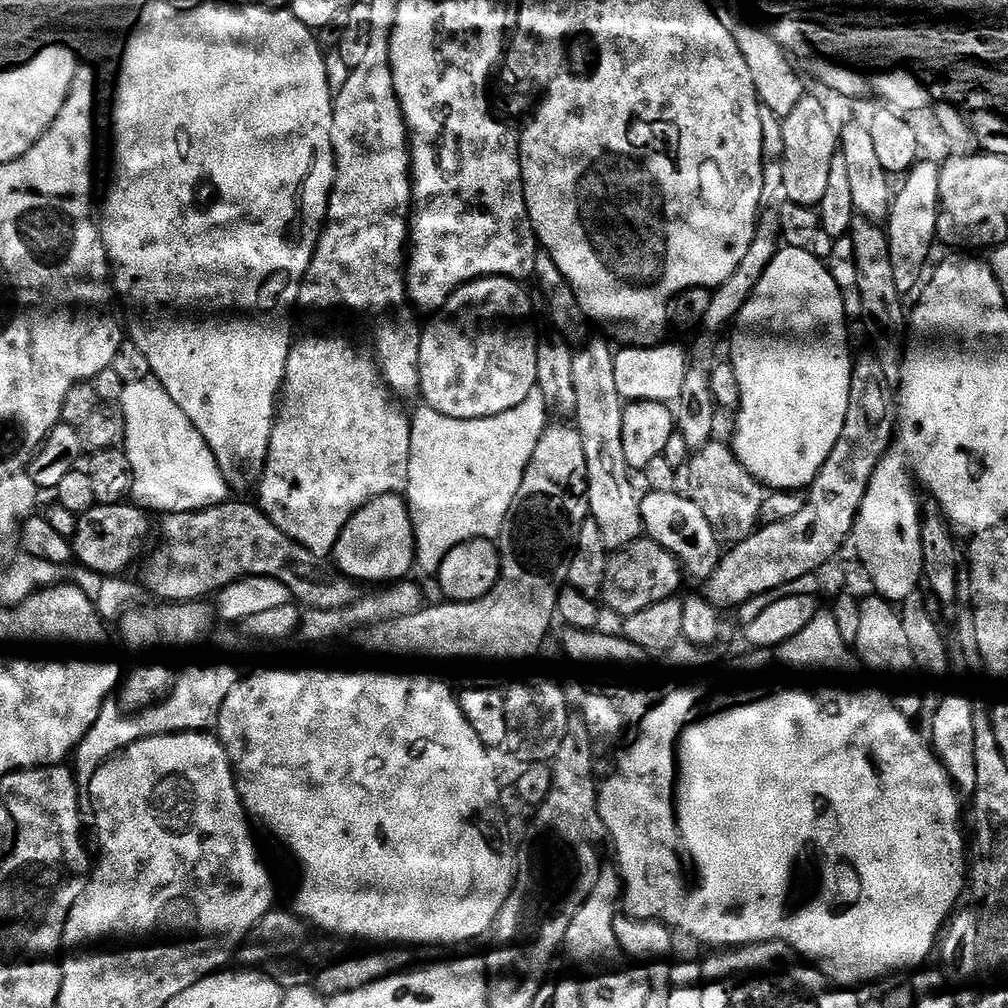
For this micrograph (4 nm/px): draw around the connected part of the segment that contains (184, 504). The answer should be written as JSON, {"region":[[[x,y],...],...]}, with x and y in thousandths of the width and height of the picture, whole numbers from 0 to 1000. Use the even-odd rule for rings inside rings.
{"region":[[[148,375],[142,381],[124,384],[123,393],[117,402],[117,409],[123,419],[121,446],[127,452],[131,467],[130,495],[140,505],[148,509],[159,508],[158,510],[201,508],[203,504],[212,504],[215,500],[223,499],[227,495],[226,479],[218,468],[208,442],[200,435],[200,431],[196,431],[196,427],[185,415],[185,411],[177,407],[169,391],[165,391],[165,387],[155,376]]]}

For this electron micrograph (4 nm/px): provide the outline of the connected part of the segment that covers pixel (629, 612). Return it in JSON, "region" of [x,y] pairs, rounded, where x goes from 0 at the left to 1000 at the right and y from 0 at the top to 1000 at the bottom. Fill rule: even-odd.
{"region":[[[635,538],[626,545],[620,560],[615,560],[606,564],[600,578],[597,595],[603,598],[607,607],[612,607],[615,613],[622,613],[637,609],[639,605],[657,598],[659,595],[668,594],[675,583],[677,564],[669,553],[659,544],[646,538]]]}

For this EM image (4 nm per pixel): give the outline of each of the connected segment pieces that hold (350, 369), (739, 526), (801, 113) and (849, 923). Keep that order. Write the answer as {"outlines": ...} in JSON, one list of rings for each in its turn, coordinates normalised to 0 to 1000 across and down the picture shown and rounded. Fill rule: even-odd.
{"outlines":[[[[298,337],[290,342],[286,352],[286,366],[282,372],[280,386],[280,404],[276,409],[274,427],[270,431],[270,441],[266,447],[266,457],[262,463],[262,473],[258,475],[256,489],[258,488],[257,503],[266,511],[268,518],[280,526],[294,540],[308,546],[310,551],[320,554],[321,551],[332,549],[333,539],[337,536],[341,523],[349,517],[349,513],[359,504],[365,503],[370,496],[389,494],[394,490],[405,487],[407,474],[407,431],[409,422],[405,411],[401,411],[391,396],[388,388],[383,384],[377,366],[371,360],[368,352],[360,353],[345,337]]],[[[713,438],[707,439],[702,445],[688,453],[681,472],[683,472],[682,491],[700,512],[700,518],[704,518],[711,533],[719,541],[733,542],[750,531],[756,520],[754,511],[760,488],[730,457],[730,449],[723,441],[721,444]]],[[[799,97],[776,121],[776,137],[780,141],[778,168],[782,202],[809,207],[819,193],[823,178],[823,161],[831,154],[831,131],[821,120],[817,107],[810,99]]],[[[823,609],[813,610],[794,630],[777,639],[772,658],[774,663],[770,663],[770,675],[782,675],[782,687],[774,687],[774,690],[766,694],[758,690],[759,698],[750,698],[750,702],[734,702],[734,706],[722,706],[722,710],[714,710],[714,714],[706,714],[677,731],[681,736],[681,748],[674,751],[673,762],[680,774],[679,779],[677,774],[669,790],[671,813],[675,814],[675,829],[683,829],[683,837],[687,837],[690,853],[694,853],[698,881],[694,881],[694,885],[690,885],[690,889],[687,889],[675,905],[667,905],[667,919],[678,928],[688,929],[695,938],[707,937],[710,942],[740,940],[743,937],[763,937],[771,933],[813,960],[826,977],[841,982],[848,981],[848,976],[877,972],[900,960],[912,961],[924,944],[926,947],[956,885],[953,787],[949,786],[922,735],[918,731],[916,734],[905,719],[908,717],[890,704],[886,691],[876,690],[863,680],[849,675],[855,668],[851,652],[843,640],[835,637],[831,617],[827,617]]]]}

